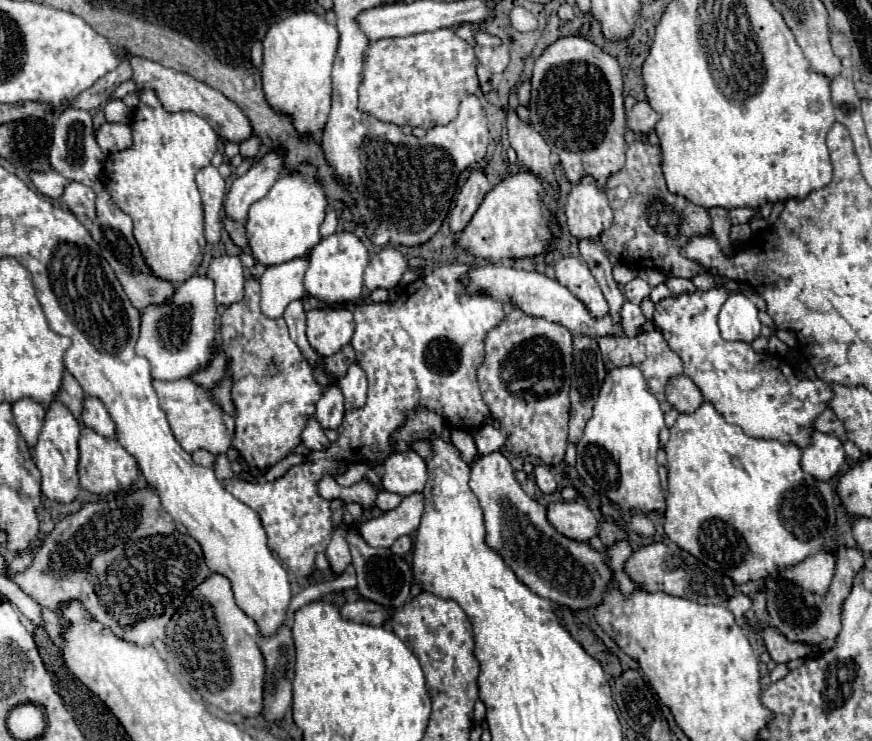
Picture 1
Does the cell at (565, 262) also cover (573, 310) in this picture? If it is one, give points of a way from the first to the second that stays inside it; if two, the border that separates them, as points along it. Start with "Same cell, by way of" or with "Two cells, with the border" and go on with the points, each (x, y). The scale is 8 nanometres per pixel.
Two cells, with the border (553, 277), (586, 306), (592, 317), (601, 319), (609, 314)

